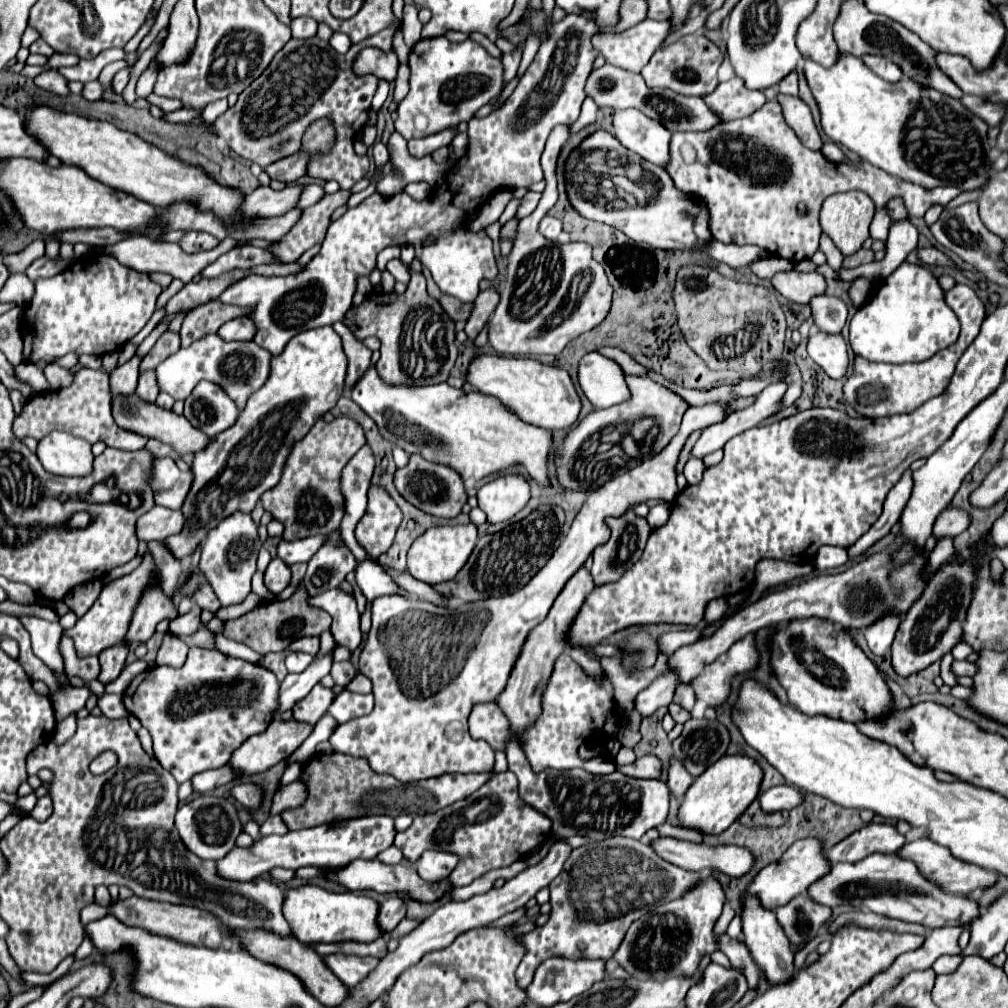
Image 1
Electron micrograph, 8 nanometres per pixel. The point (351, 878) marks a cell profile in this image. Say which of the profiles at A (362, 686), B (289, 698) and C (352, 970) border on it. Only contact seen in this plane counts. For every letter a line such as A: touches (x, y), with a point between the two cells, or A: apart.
A: apart
B: apart
C: apart

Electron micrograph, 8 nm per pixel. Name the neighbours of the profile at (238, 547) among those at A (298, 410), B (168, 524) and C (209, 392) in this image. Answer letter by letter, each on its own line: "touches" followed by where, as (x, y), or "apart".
A: touches (222, 521)
B: apart
C: apart

